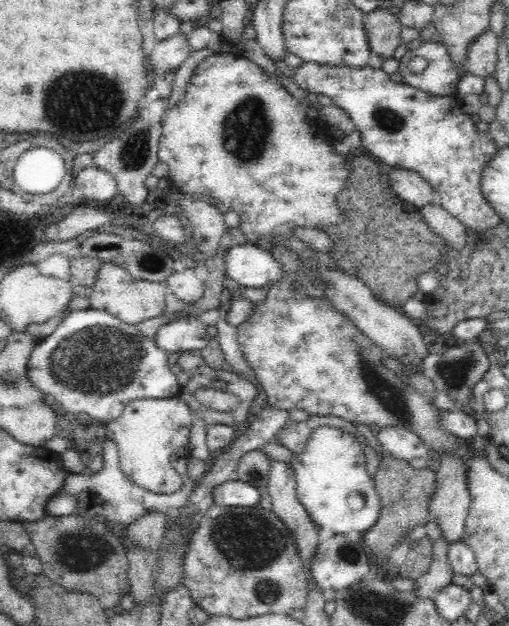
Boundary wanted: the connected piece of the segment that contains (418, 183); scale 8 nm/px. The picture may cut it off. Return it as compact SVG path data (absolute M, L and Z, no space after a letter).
M390 168L388 172L392 191L404 201L417 207L436 201L434 188L416 171L405 168Z

